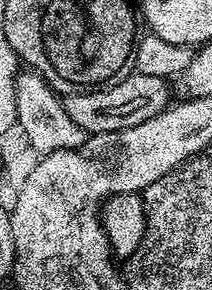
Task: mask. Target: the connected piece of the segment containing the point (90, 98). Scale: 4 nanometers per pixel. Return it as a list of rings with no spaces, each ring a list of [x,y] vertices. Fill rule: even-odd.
[[[130,74],[112,84],[110,88],[98,88],[91,92],[66,96],[63,103],[67,114],[71,114],[71,122],[75,122],[75,126],[79,126],[87,134],[122,132],[155,118],[170,107],[169,88],[165,84],[168,83],[163,76]]]

